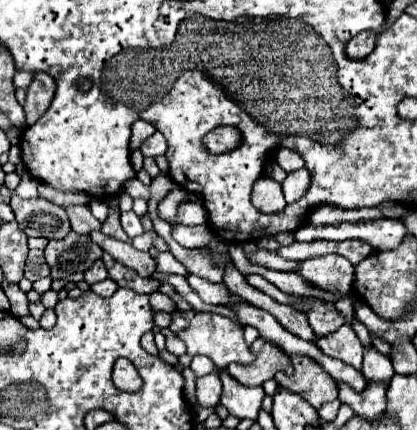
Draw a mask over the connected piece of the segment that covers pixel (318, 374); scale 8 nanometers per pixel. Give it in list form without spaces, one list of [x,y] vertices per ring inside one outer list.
[[[291,357],[295,373],[287,377],[285,373],[277,373],[275,381],[279,387],[301,395],[315,409],[319,409],[327,401],[337,399],[337,385],[333,379],[309,357]]]

